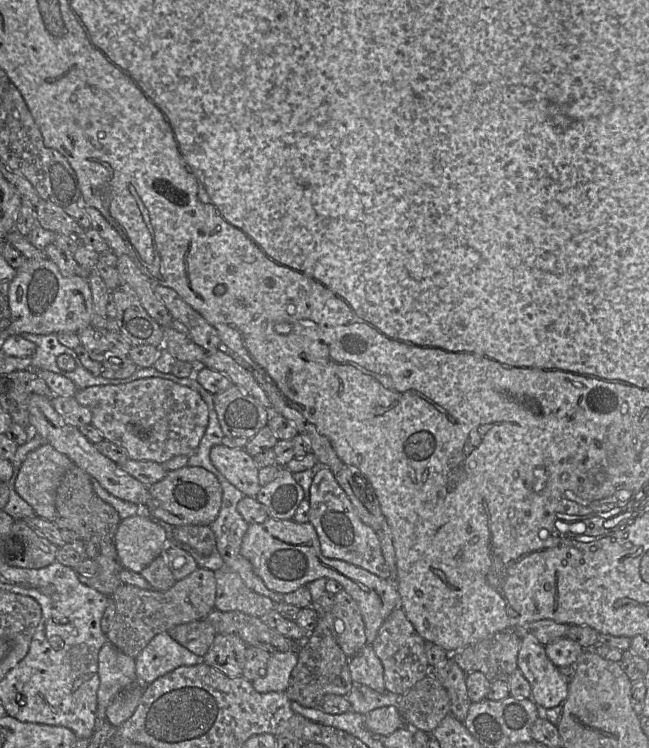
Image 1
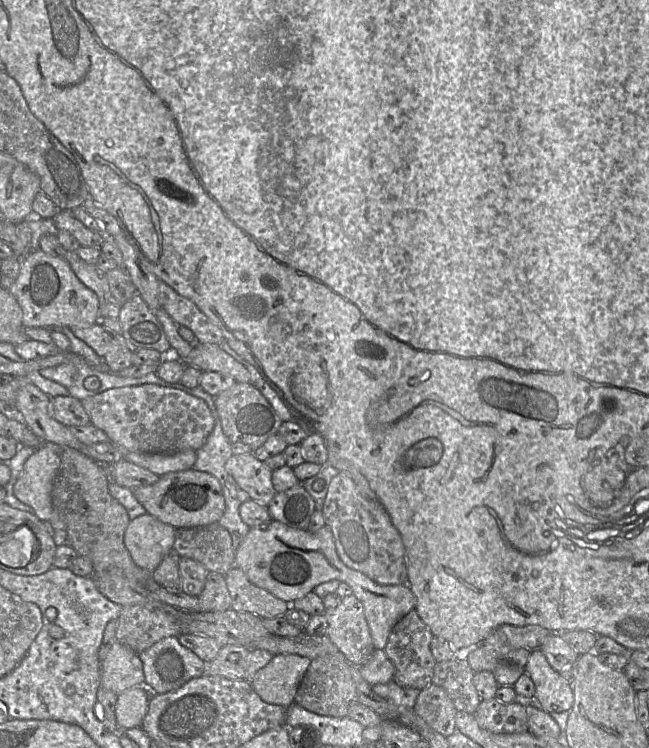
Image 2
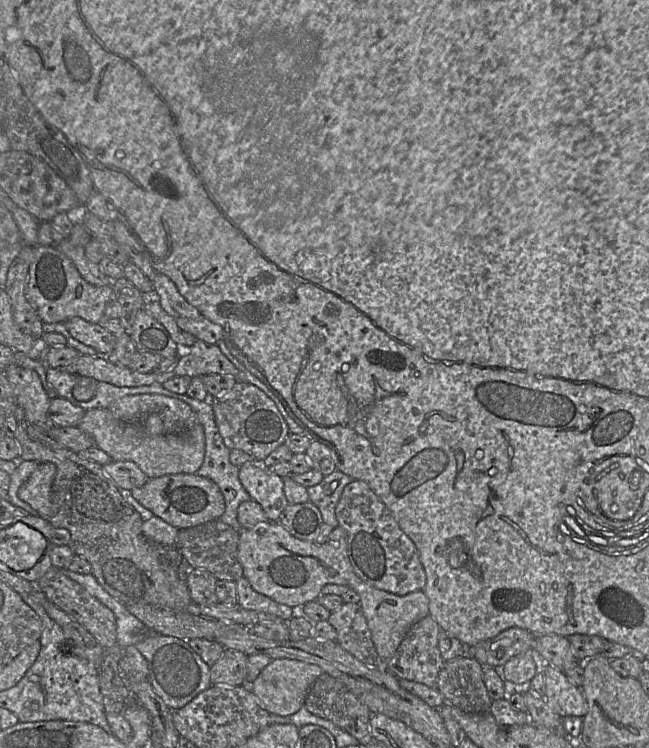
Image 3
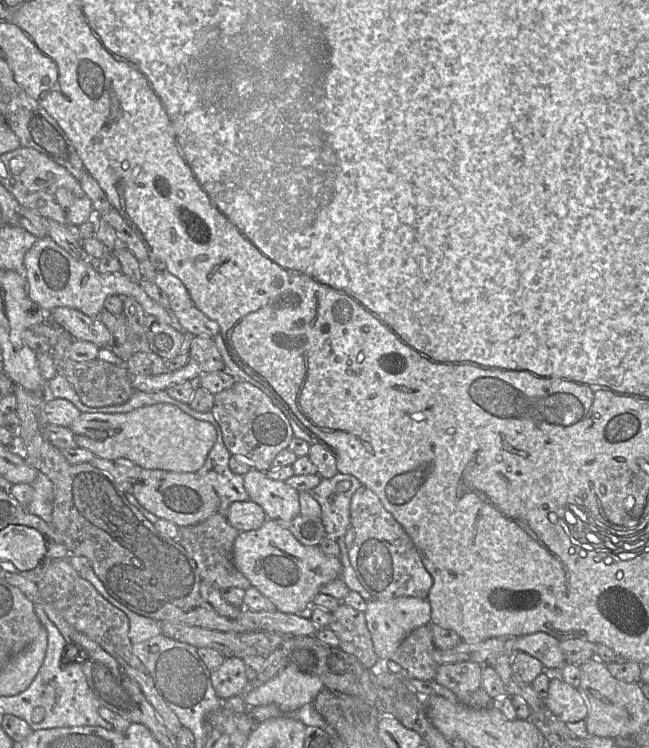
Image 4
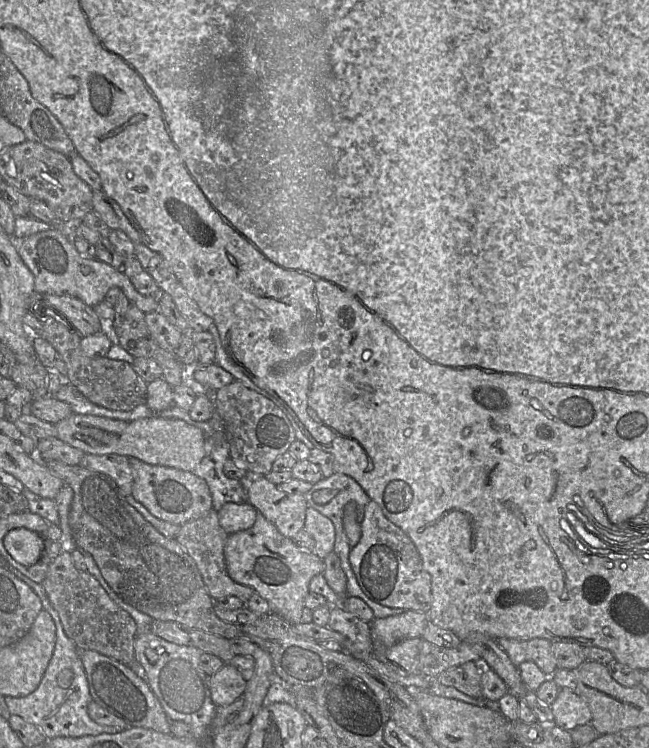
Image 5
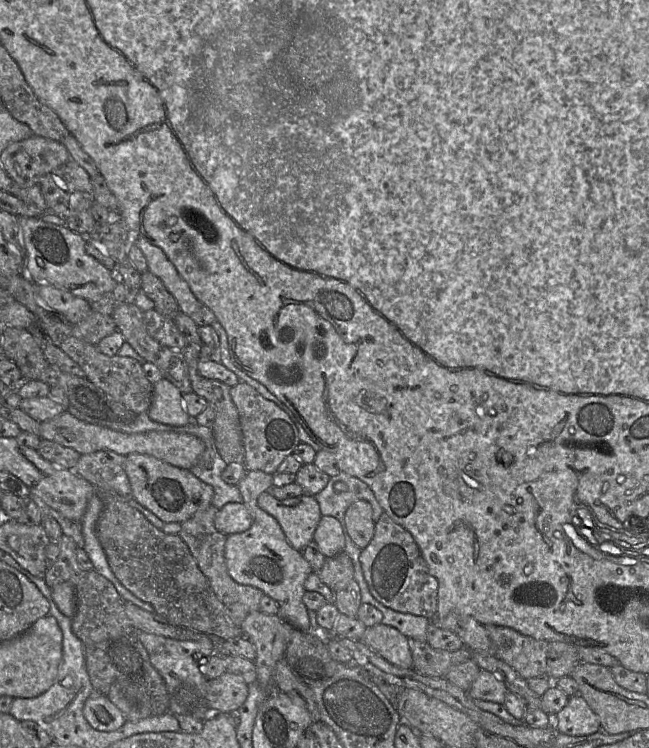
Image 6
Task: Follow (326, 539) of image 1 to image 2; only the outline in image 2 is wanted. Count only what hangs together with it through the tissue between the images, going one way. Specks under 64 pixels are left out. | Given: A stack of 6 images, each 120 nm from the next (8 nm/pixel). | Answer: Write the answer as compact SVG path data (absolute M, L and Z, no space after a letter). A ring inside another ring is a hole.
M339 472L329 482L322 515L325 519L325 526L329 526L332 531L337 554L344 564L382 585L406 584L405 547L398 530L381 503L377 499L363 496L353 479L346 473Z

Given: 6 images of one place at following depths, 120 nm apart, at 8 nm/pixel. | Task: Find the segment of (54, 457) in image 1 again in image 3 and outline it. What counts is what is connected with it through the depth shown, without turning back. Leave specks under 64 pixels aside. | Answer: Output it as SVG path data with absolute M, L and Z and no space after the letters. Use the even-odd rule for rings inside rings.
M40 463L18 491L19 498L46 520L52 516L52 485L55 474L54 464Z

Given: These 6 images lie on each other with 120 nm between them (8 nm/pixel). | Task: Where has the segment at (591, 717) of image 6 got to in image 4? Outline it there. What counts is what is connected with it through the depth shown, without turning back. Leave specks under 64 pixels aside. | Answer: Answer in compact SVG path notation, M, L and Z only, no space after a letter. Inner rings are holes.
M551 674L545 706L563 723L585 720L588 704L578 688Z

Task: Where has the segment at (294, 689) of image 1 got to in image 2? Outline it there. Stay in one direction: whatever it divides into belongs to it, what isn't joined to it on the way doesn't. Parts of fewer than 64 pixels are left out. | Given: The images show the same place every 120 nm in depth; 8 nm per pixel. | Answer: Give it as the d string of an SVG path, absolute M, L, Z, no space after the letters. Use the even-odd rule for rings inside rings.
M338 651L311 660L295 695L294 702L302 708L321 716L348 717L349 708L358 703L357 687L354 683L355 666Z

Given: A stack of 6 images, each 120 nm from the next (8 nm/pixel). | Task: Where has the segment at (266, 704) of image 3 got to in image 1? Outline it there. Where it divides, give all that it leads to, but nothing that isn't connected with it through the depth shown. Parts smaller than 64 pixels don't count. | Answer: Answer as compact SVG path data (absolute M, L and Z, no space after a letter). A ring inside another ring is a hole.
M298 651L272 653L262 675L252 682L259 693L286 692L298 662Z

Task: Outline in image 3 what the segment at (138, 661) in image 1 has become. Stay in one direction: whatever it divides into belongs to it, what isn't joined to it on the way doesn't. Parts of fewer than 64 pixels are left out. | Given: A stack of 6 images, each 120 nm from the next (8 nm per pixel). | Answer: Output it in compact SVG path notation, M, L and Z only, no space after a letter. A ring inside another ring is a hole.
M150 633L136 647L147 661L153 689L172 711L184 707L212 685L211 666L202 660L186 640Z

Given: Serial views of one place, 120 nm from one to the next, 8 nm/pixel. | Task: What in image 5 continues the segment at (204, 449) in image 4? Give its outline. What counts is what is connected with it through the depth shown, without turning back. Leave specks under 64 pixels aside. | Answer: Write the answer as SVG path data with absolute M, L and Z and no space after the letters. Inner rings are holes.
M73 413L55 424L57 437L85 454L117 454L137 458L147 464L193 471L206 455L206 438L202 430L181 419L153 415L133 421Z

